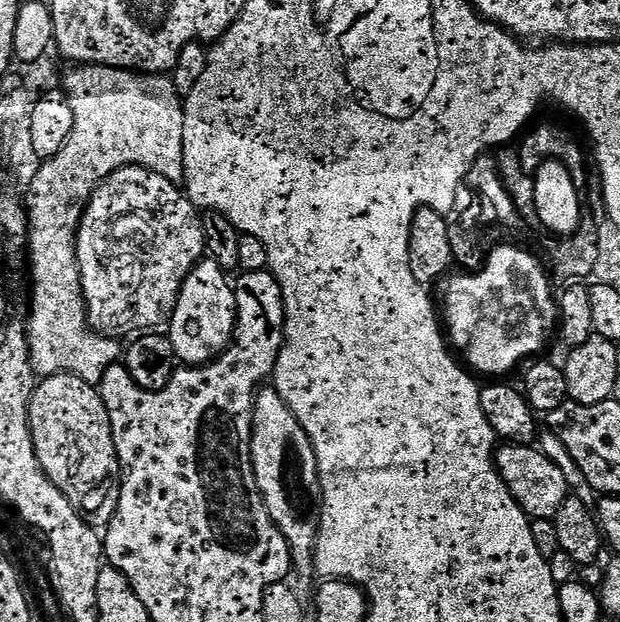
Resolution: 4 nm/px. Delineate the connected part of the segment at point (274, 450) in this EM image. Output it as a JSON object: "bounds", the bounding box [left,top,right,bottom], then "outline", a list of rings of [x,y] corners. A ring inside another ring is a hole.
{"bounds":[249,392,319,570],"outline":[[[258,392],[256,405],[253,407],[253,444],[249,446],[249,455],[253,462],[253,474],[257,476],[257,486],[261,498],[269,512],[269,518],[277,526],[277,530],[284,535],[292,550],[291,557],[301,569],[312,570],[315,565],[315,550],[319,536],[319,525],[309,517],[304,517],[297,510],[289,489],[285,486],[285,449],[310,448],[309,437],[301,428],[297,417],[289,409],[289,402],[280,392]]]}

